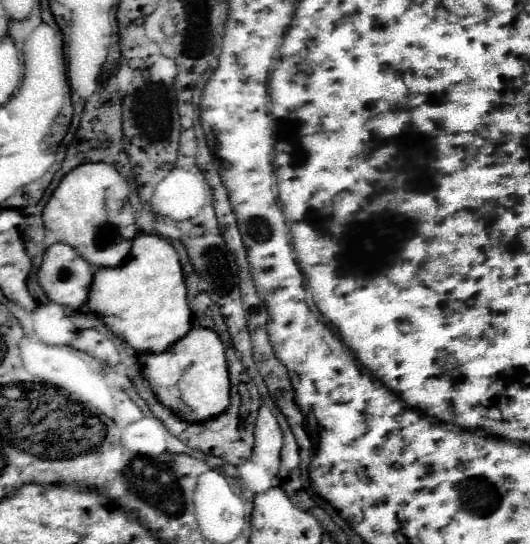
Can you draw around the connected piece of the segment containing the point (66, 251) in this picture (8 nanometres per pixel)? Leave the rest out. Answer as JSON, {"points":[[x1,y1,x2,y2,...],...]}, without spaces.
{"points":[[56,243,46,249,44,261,38,269,38,283,50,301,70,309,80,309,88,299,92,271,92,265,72,247]]}

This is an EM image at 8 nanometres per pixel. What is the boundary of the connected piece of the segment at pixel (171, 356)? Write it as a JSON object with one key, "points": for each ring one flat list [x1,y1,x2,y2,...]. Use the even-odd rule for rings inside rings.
{"points":[[194,327,186,337,182,337,178,343,174,343,164,353,148,353,146,363,144,363,144,377,150,381,154,395,166,409,170,409,180,419,190,421,190,423,200,423,200,421,218,417,230,405,230,377,228,377,224,345,212,329,196,329]]}

